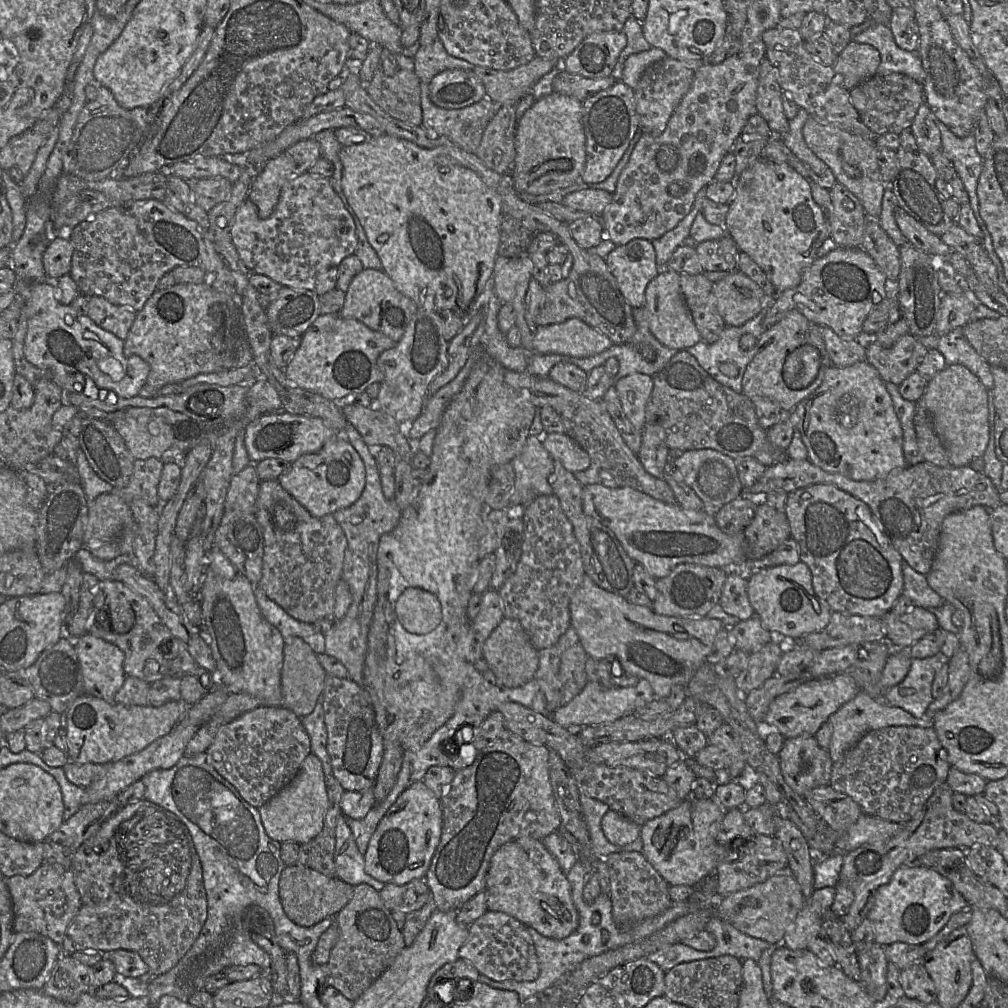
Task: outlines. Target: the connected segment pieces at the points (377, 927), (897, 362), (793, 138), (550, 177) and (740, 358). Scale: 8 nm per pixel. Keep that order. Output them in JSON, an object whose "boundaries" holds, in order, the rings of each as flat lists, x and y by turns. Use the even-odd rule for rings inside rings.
{"boundaries":[[[368,884,354,886,352,898,336,914,334,923,338,926,339,936,326,963,328,983,354,1002,390,966,405,947,402,930,397,927,391,911,385,906,379,892]],[[911,334,900,337,889,348,882,347,875,341,866,342,866,361,878,371,884,382,892,382,898,386,916,371,927,353,928,349]],[[800,108,797,115,789,120,789,131,781,139,791,153,820,175,828,166,809,149,804,140,803,126,808,118,806,110]],[[555,92,535,101,524,113,515,130,512,183,517,193,547,194,581,179,586,162,582,116,581,101]],[[766,299,766,304,762,308,762,310,752,319,748,320,746,323,744,323,741,326,726,326,725,329,720,334,719,339,712,343,708,344,704,341,699,341,692,347,686,349,689,353,691,353,698,361,700,366,717,382,720,384,732,389,733,391,737,393,742,392,742,379,744,372,746,370,747,365,752,361,754,356,756,355,758,349,755,345,752,349,749,350,743,350,740,347,740,338,744,334,751,334,753,335,757,341,760,338,760,336,765,332,766,328,763,325,763,318,765,316,766,310,768,309,767,306,767,300,773,301,774,299],[722,363,733,363,738,368,738,375,736,377,728,377,725,374,723,374,719,366]]]}

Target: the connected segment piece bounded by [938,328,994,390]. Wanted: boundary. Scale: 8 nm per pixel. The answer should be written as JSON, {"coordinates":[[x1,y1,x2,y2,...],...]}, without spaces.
{"coordinates":[[956,328,939,339,938,351,944,356,947,366,960,364,975,374,987,390,994,387,991,366,967,341,963,328]]}

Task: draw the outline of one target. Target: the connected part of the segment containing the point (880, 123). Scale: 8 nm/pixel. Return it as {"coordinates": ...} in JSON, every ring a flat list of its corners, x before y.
{"coordinates":[[902,73,875,75,850,90,850,100,861,121,875,136,885,133,901,134,911,129,919,107,925,102,923,84]]}

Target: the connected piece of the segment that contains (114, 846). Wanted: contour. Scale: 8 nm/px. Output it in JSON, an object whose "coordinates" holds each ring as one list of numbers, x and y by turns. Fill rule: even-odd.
{"coordinates":[[144,798,118,809,103,822,98,831,74,853,72,872,81,897,81,907,69,925,61,943,63,954,71,955,76,951,99,951,105,955,118,949,131,950,138,953,148,965,149,974,160,976,170,971,184,957,197,940,206,921,207,895,204,887,202,865,188,828,174,813]]}

